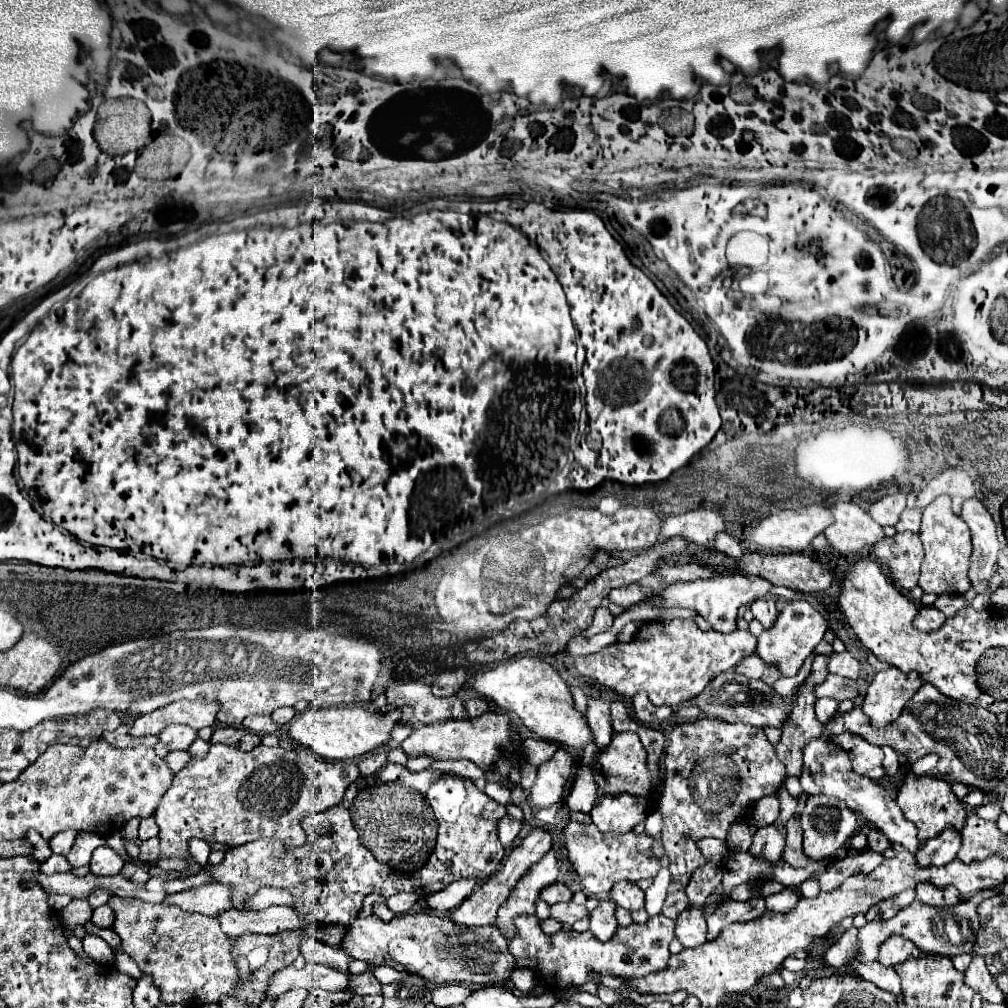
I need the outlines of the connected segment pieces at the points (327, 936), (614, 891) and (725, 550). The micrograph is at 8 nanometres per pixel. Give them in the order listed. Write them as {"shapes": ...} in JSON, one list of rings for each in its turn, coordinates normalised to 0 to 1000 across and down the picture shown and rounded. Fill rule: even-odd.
{"shapes":[[[[316,917],[316,931],[320,931],[330,940],[336,940],[338,927],[340,927],[340,919],[336,919],[336,917],[326,917],[326,919]]],[[[614,875],[606,881],[606,893],[610,893],[612,899],[630,905],[636,903],[640,897],[640,887],[632,877],[626,875]]],[[[715,528],[715,532],[709,534],[709,544],[711,544],[711,548],[715,548],[719,552],[725,552],[729,556],[737,554],[737,550],[739,550],[737,544],[733,542],[733,538],[725,530],[721,530],[721,528]]]]}

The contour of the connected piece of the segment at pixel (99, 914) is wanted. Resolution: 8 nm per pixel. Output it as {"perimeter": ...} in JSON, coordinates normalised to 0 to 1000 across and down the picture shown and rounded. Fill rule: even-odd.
{"perimeter":[[[104,897],[104,899],[100,899],[100,901],[96,901],[96,903],[92,905],[90,915],[92,915],[94,919],[98,919],[98,921],[110,921],[110,919],[112,919],[112,911],[114,911],[112,903]]]}

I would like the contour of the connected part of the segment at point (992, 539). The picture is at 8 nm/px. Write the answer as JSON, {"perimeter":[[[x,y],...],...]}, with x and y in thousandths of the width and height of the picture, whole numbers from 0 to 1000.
{"perimeter":[[[963,494],[955,500],[953,514],[959,518],[965,530],[965,550],[963,550],[963,563],[961,575],[969,587],[979,585],[979,577],[987,567],[991,538],[987,530],[987,518],[975,498]]]}

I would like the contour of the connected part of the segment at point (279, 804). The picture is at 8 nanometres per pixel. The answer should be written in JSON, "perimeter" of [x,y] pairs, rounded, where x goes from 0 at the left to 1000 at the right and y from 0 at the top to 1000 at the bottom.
{"perimeter":[[[209,738],[201,754],[189,754],[174,768],[170,782],[164,786],[154,806],[154,813],[160,821],[158,851],[180,851],[188,859],[186,865],[166,869],[186,871],[197,865],[197,857],[188,847],[189,831],[223,839],[273,831],[285,841],[301,839],[303,825],[299,813],[336,798],[346,778],[354,772],[356,762],[352,756],[336,758],[303,744],[285,746],[281,742],[265,742],[257,738],[249,746],[239,746],[229,740]]]}

